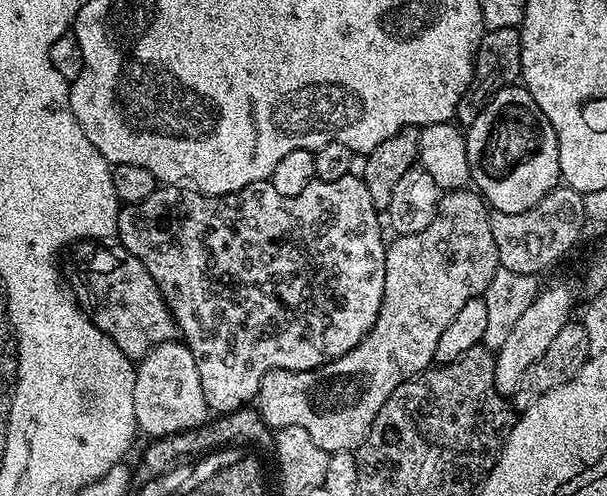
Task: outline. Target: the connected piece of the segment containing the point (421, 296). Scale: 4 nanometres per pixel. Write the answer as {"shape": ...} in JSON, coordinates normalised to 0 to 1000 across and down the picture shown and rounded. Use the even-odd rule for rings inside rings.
{"shape":[[[751,381],[723,395],[720,429],[694,470],[659,474],[643,484],[634,518],[634,591],[614,663],[575,712],[544,724],[512,748],[455,744],[437,752],[427,778],[423,827],[442,861],[496,857],[509,881],[540,913],[585,909],[601,889],[628,817],[641,808],[641,792],[671,764],[692,756],[717,732],[717,706],[727,669],[769,609],[794,599],[812,554],[824,538],[819,494],[812,494],[809,425],[783,381]]]}

